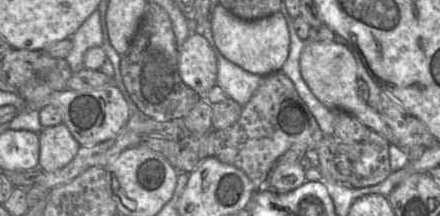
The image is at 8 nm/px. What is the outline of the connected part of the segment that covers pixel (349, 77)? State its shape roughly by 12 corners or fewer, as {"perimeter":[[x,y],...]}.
{"perimeter":[[307,40],[303,80],[324,106],[351,114],[397,145],[378,111],[357,94],[352,52]]}

